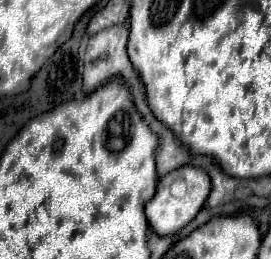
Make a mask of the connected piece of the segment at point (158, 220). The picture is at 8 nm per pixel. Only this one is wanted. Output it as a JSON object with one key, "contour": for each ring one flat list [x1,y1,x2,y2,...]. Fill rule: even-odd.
{"contour":[[183,165,181,169,175,169,171,173,167,173,165,177,159,179,159,185,157,185,157,193,153,197,153,201,149,201,149,205,145,207,145,213,147,213,147,221,151,225,151,229,165,237,165,235,173,235,177,231,181,231,189,221,195,219,195,215,201,211,205,199,209,197,209,191,211,191,211,179,207,175,205,169,201,167,193,167,193,165],[181,179,185,183,185,193,183,195,173,195,171,193,171,185,173,181]]}

